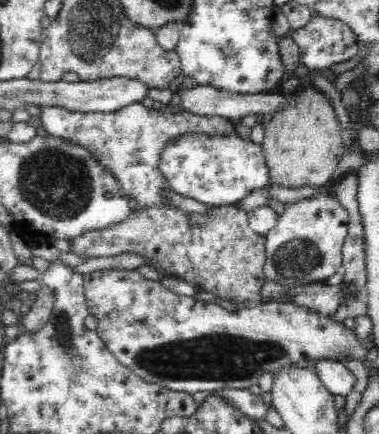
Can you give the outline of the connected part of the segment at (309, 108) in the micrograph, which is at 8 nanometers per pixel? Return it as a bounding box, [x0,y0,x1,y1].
[261,88,344,190]

